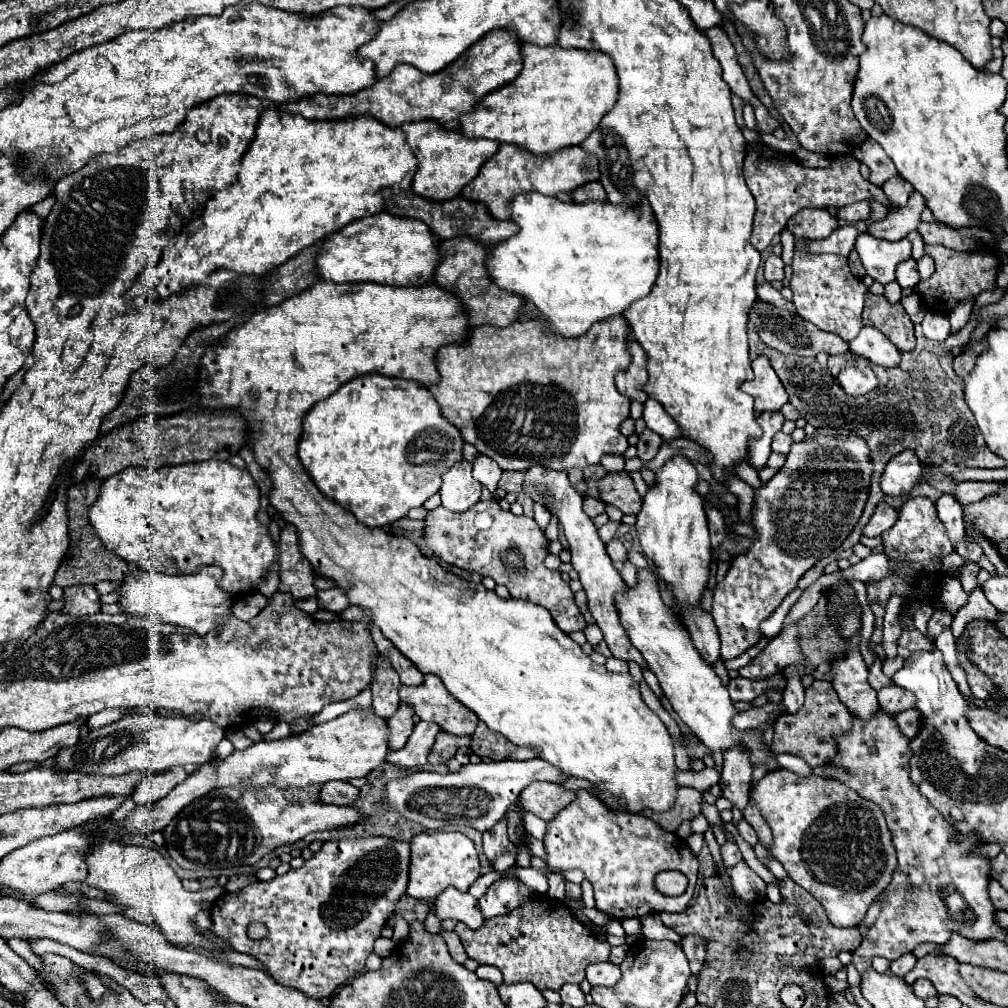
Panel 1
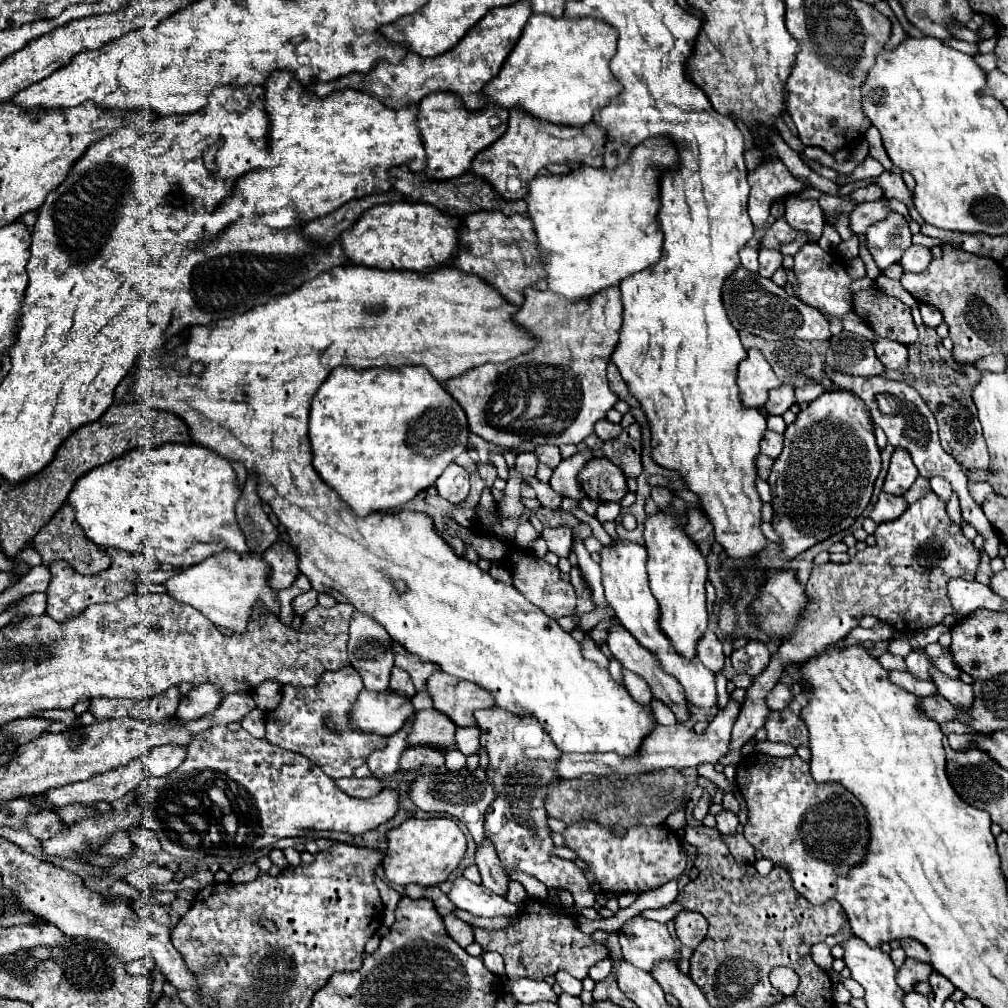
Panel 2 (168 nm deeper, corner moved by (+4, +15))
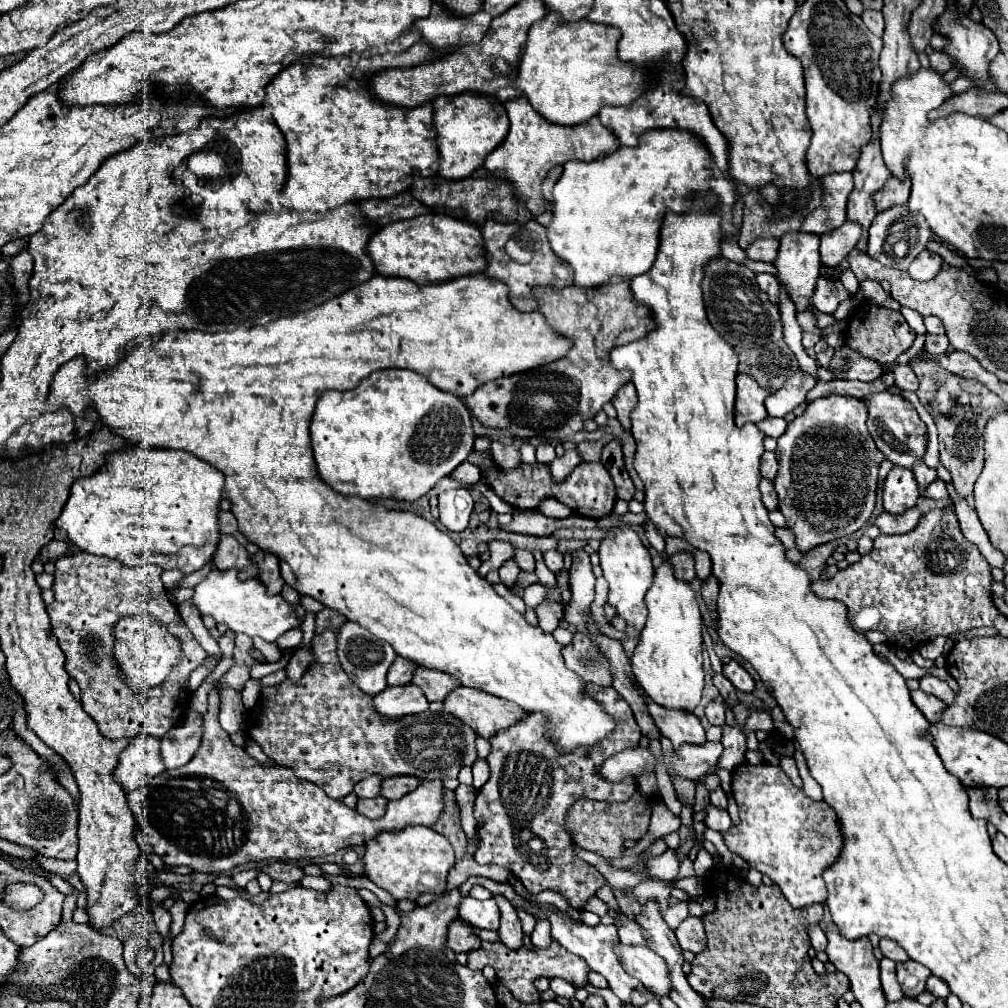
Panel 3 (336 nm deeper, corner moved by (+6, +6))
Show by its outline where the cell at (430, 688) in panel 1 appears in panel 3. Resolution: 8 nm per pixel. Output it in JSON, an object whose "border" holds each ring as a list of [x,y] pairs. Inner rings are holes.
{"border":[[[458,686],[448,694],[444,700],[444,712],[466,722],[482,738],[490,738],[498,730],[508,728],[526,716],[524,710],[508,700],[464,686]]]}

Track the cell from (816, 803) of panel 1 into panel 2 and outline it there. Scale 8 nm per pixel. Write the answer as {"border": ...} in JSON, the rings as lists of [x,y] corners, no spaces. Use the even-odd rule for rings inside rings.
{"border":[[[754,751],[742,757],[742,761],[738,763],[736,785],[748,803],[748,823],[744,825],[746,841],[756,851],[760,851],[764,859],[770,859],[774,865],[784,867],[790,873],[794,889],[812,905],[824,905],[824,901],[832,899],[836,891],[836,877],[848,873],[850,867],[858,865],[868,847],[870,831],[860,801],[856,801],[856,797],[852,797],[852,793],[848,793],[838,783],[816,783],[810,775],[808,763],[798,755],[778,759]]]}

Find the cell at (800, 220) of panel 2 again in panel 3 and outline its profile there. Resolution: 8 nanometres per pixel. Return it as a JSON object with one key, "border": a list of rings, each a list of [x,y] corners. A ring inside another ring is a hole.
{"border":[[[786,232],[780,240],[780,250],[778,250],[778,260],[774,266],[778,268],[778,278],[786,284],[796,310],[806,310],[810,304],[810,296],[814,292],[816,280],[820,276],[820,238],[816,234],[802,234],[802,232]]]}

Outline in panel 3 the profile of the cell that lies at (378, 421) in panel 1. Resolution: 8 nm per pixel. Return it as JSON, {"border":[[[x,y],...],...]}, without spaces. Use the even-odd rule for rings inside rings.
{"border":[[[380,370],[364,378],[354,390],[326,390],[316,404],[310,438],[320,478],[334,492],[364,500],[418,500],[440,478],[452,474],[456,466],[468,458],[474,446],[472,416],[462,400],[438,390],[424,376],[412,370]]]}

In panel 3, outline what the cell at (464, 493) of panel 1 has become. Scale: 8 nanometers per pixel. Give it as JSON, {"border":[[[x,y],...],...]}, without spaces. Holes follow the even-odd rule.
{"border":[[[466,488],[446,490],[438,494],[438,508],[440,508],[440,522],[454,532],[462,532],[468,526],[470,512],[474,508],[474,500]]]}

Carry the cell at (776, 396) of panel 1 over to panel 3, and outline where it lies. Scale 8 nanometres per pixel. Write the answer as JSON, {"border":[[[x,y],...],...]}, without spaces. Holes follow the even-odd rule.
{"border":[[[738,374],[736,386],[736,424],[742,426],[744,422],[760,422],[762,418],[766,418],[768,414],[764,400],[770,396],[770,392],[758,386],[758,382],[748,374]]]}

